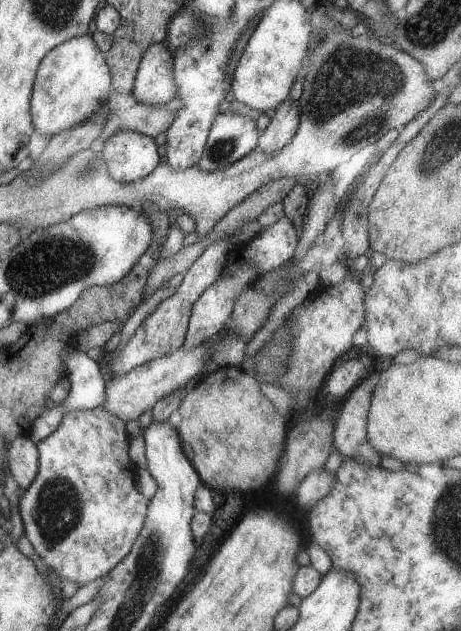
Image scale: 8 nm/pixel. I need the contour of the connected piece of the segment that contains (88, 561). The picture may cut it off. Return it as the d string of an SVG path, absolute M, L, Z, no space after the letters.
M101 407L93 410L74 410L68 412L62 418L59 427L55 429L54 433L36 444L38 450L38 475L35 481L31 483L31 486L25 490L25 495L23 495L19 505L21 518L23 519L24 537L31 543L37 556L43 560L48 570L54 571L61 581L71 581L77 589L91 583L91 581L95 581L95 579L107 576L131 552L147 516L148 500L138 491L134 483L137 467L128 455L131 437L128 435L126 427L125 421Z

